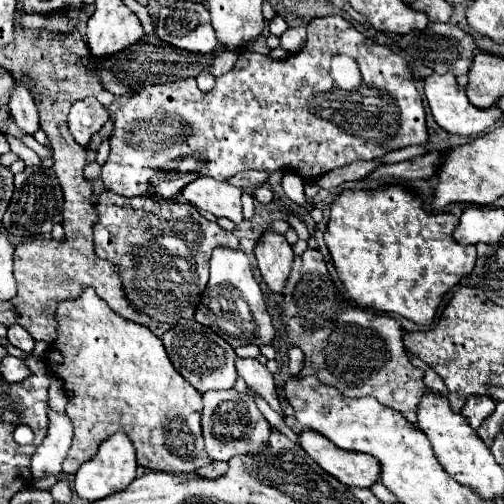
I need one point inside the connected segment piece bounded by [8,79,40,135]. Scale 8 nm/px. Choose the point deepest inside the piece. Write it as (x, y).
(21, 104)

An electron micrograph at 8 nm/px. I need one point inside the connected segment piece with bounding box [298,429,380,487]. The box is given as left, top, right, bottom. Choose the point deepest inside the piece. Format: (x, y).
(353, 469)

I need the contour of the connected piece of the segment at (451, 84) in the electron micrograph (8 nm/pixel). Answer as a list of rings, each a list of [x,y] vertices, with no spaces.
[[[438,73],[428,75],[424,79],[424,93],[426,93],[426,101],[430,105],[430,111],[436,119],[436,123],[442,129],[446,129],[448,133],[464,135],[464,137],[478,137],[480,133],[494,127],[502,119],[502,111],[498,105],[494,105],[492,109],[488,107],[488,111],[480,111],[478,107],[472,107],[472,103],[466,97],[464,87],[456,83],[454,75],[438,75]]]

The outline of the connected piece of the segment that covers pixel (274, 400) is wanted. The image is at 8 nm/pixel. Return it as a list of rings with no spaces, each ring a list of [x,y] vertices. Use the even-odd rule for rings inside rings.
[[[238,357],[236,359],[236,369],[238,369],[238,375],[246,381],[248,387],[252,387],[256,393],[260,393],[274,411],[284,415],[282,407],[280,407],[280,401],[278,401],[278,395],[276,395],[274,377],[266,369],[266,365],[262,365],[258,359],[240,359]]]

